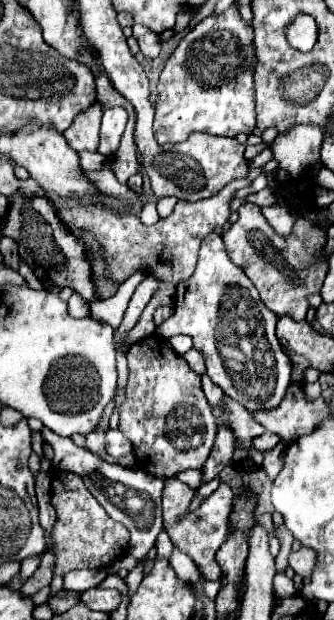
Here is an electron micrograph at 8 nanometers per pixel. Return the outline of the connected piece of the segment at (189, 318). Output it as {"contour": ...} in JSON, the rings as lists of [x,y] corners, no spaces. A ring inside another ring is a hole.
{"contour":[[[212,232],[204,238],[204,242],[200,246],[198,266],[196,266],[196,272],[192,274],[192,278],[186,280],[184,284],[176,286],[174,310],[176,312],[162,326],[158,326],[156,332],[164,338],[170,338],[176,334],[190,336],[194,340],[194,348],[200,350],[206,360],[208,376],[212,378],[212,382],[216,386],[220,386],[224,390],[226,396],[238,400],[250,412],[272,410],[282,402],[282,398],[290,386],[292,362],[288,360],[288,356],[284,354],[284,350],[280,348],[280,342],[276,338],[278,316],[262,304],[254,284],[244,276],[242,268],[238,268],[228,258],[222,238],[216,232]]]}

